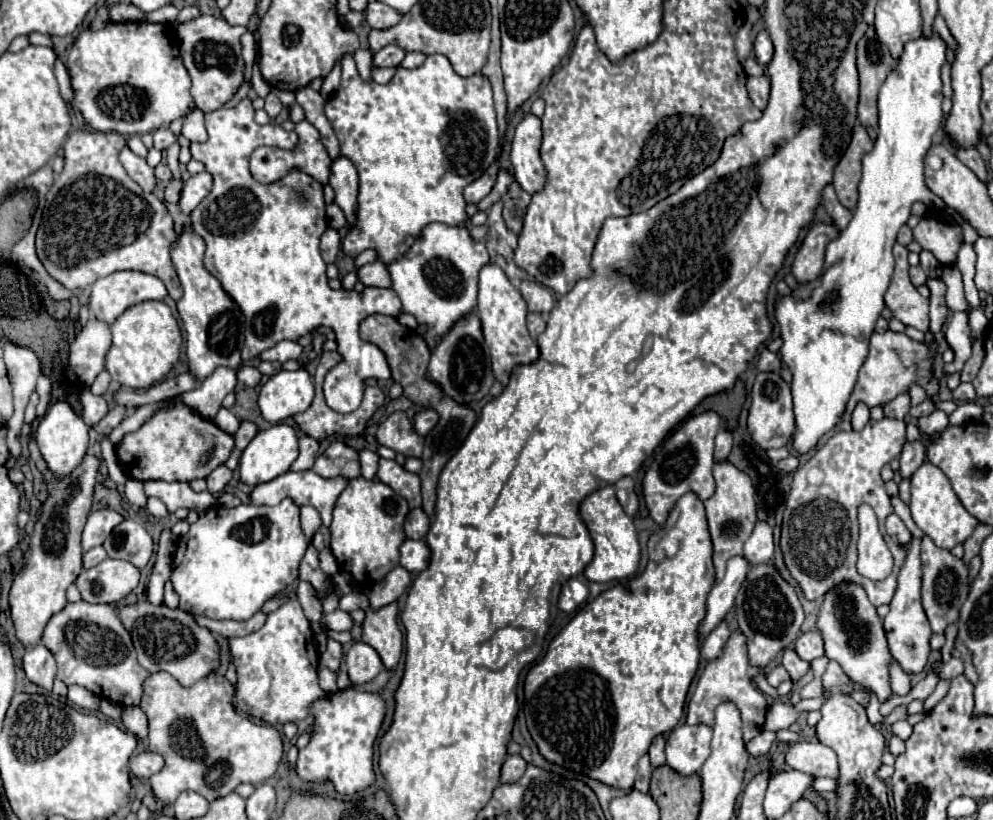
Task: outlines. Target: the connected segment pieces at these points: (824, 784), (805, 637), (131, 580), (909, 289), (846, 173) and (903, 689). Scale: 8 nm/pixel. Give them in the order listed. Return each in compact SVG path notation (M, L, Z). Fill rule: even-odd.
M815 778L813 780L813 788L817 792L835 792L837 790L837 782L833 778Z
M819 632L801 634L795 642L795 652L807 662L823 656L823 638L821 638L821 634Z
M107 558L101 564L83 570L75 580L85 602L111 604L123 600L139 584L139 568L127 560Z
M901 244L893 246L895 272L885 294L885 304L897 320L905 326L915 326L917 330L929 330L929 300L923 298L909 280L907 248Z
M855 124L851 144L847 146L845 154L841 156L841 160L837 162L837 166L833 170L835 192L841 200L841 204L849 210L853 210L857 206L857 198L859 198L857 186L861 180L861 158L869 150L873 150L873 140L869 138L869 134L865 132L865 128L861 124Z
M893 662L893 666L891 666L891 686L897 696L907 696L911 692L911 680L897 662Z

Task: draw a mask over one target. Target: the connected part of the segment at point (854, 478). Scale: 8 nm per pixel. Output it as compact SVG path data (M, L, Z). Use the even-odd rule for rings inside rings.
M883 418L883 420L869 420L869 424L861 430L861 432L843 432L843 434L835 434L831 436L803 466L799 466L795 470L795 478L793 478L793 484L791 484L791 498L787 500L787 508L785 508L785 514L783 514L783 532L781 532L781 550L783 550L783 556L785 556L785 564L791 572L791 576L799 582L799 586L803 588L805 596L809 600L819 600L825 590L829 590L829 586L837 584L837 582L843 582L843 580L849 580L849 582L857 582L861 586L865 586L867 594L869 594L869 600L875 604L875 606L881 606L881 604L889 604L893 594L895 594L895 588L897 588L897 574L905 562L905 550L901 550L897 544L893 544L893 540L885 534L885 518L893 512L891 508L891 500L885 492L885 486L883 486L883 480L879 476L881 468L897 458L901 454L905 446L905 430L903 430L903 420L895 420L895 418ZM861 504L869 504L877 518L879 518L879 528L881 528L881 534L893 554L893 560L895 560L895 566L893 566L893 572L889 574L889 578L881 580L881 582L875 582L875 580L869 580L869 578L863 578L855 564L857 564L857 534L859 534L859 524L857 524L857 508Z

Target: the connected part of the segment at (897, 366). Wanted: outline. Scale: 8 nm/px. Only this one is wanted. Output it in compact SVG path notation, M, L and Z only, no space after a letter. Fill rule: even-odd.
M885 330L883 334L873 332L871 334L871 340L869 340L869 356L867 356L865 364L861 366L859 380L857 380L853 392L851 392L851 398L849 398L847 408L845 408L845 414L849 416L859 402L867 404L869 408L873 408L873 406L885 406L895 396L909 392L909 388L913 384L919 384L921 388L925 388L927 400L914 407L916 409L916 415L911 416L917 419L929 416L935 410L933 396L939 392L939 380L933 374L933 360L935 360L935 354L937 354L937 346L939 346L937 340L917 342L917 340L909 338L909 336L899 334L899 332L893 332L893 330ZM895 340L907 340L907 362L901 360L901 356L897 354L897 348L893 348Z

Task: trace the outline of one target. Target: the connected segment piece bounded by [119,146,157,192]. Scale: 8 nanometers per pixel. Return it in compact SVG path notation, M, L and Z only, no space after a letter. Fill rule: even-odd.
M125 146L121 152L119 152L119 162L123 164L125 172L131 176L131 180L135 180L145 192L151 192L157 184L155 176L153 176L153 168L143 160L139 158L137 154L133 154L129 150L129 146Z

